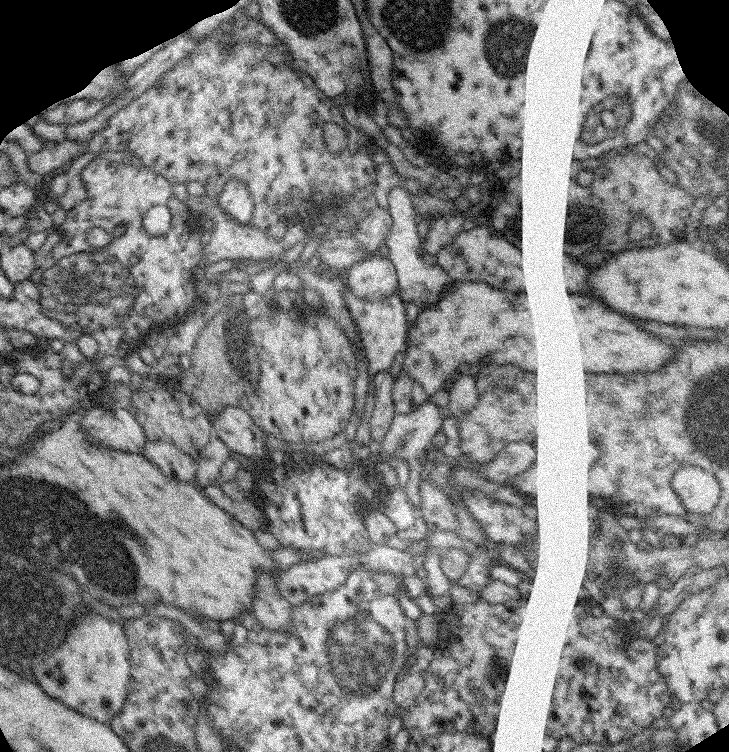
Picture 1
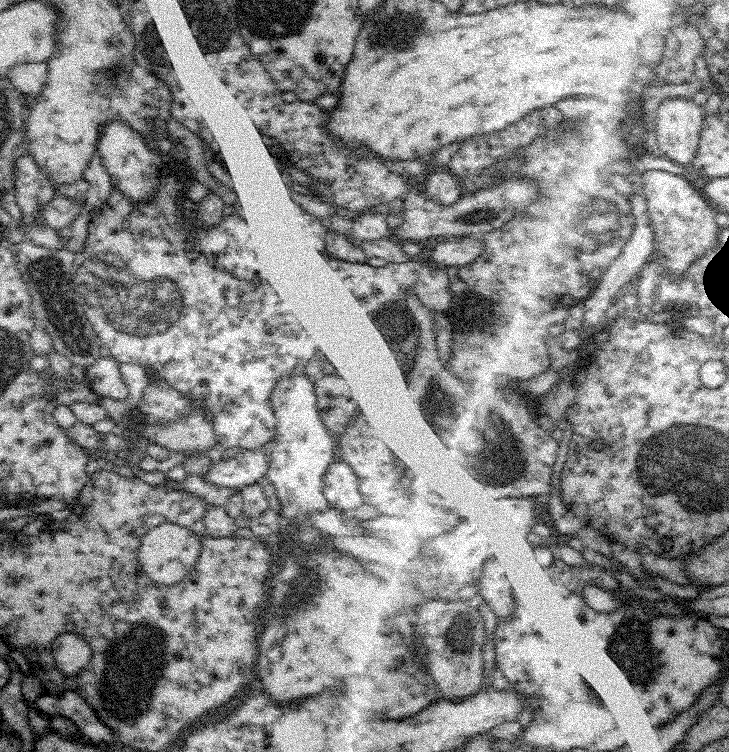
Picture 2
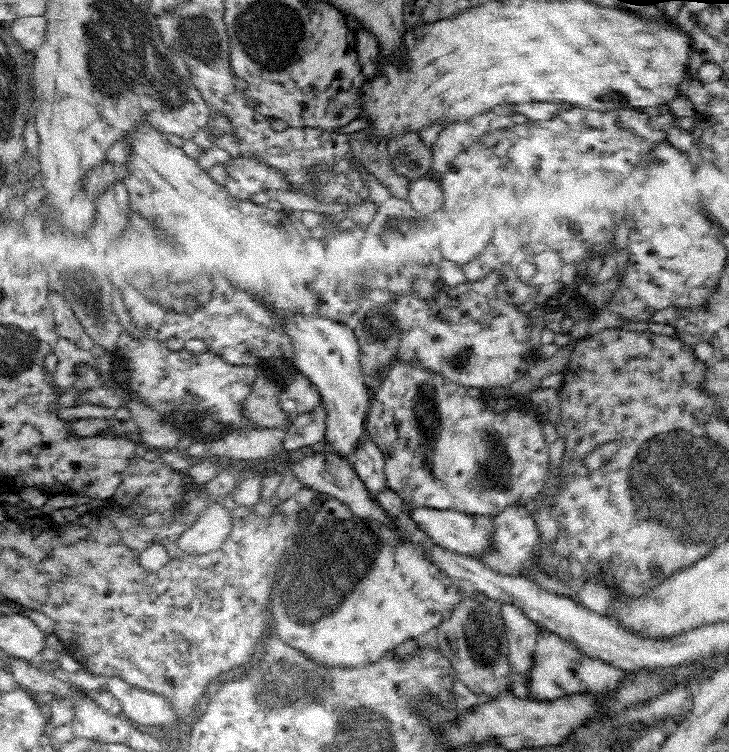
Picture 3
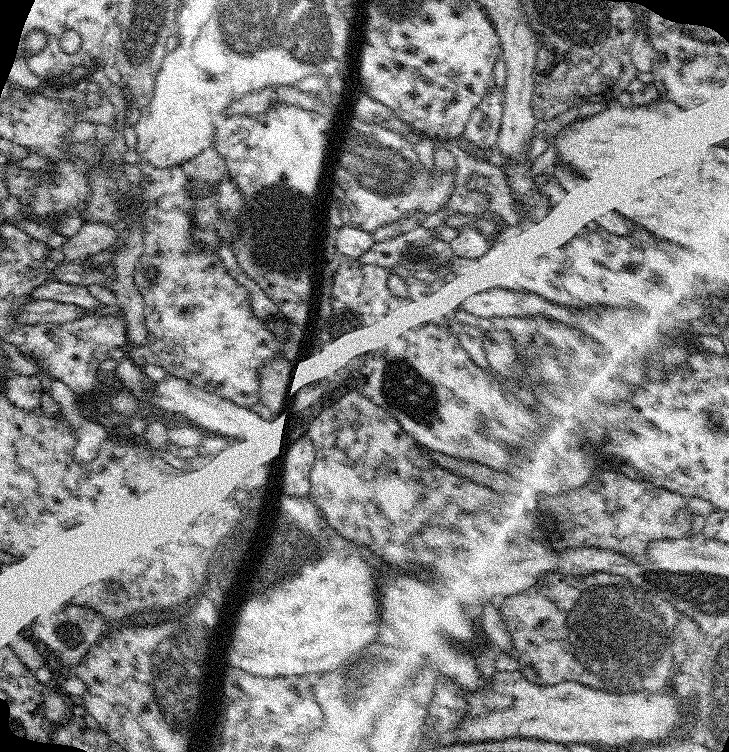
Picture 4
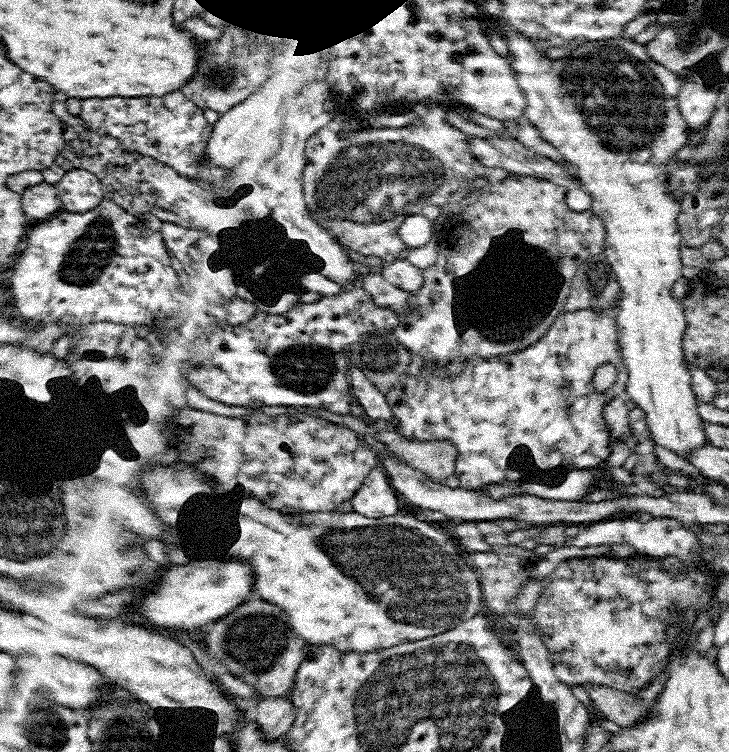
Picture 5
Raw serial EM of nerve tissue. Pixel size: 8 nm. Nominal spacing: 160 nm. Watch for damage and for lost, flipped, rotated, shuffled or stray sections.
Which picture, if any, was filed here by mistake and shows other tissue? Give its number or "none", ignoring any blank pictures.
none

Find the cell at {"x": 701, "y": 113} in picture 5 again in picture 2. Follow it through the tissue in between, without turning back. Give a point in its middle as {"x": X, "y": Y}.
{"x": 29, "y": 78}

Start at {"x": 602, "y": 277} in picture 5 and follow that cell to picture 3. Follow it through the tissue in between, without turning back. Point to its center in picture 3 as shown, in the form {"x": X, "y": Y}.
{"x": 110, "y": 212}

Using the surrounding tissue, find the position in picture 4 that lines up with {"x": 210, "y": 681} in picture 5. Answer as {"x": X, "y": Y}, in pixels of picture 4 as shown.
{"x": 435, "y": 714}

